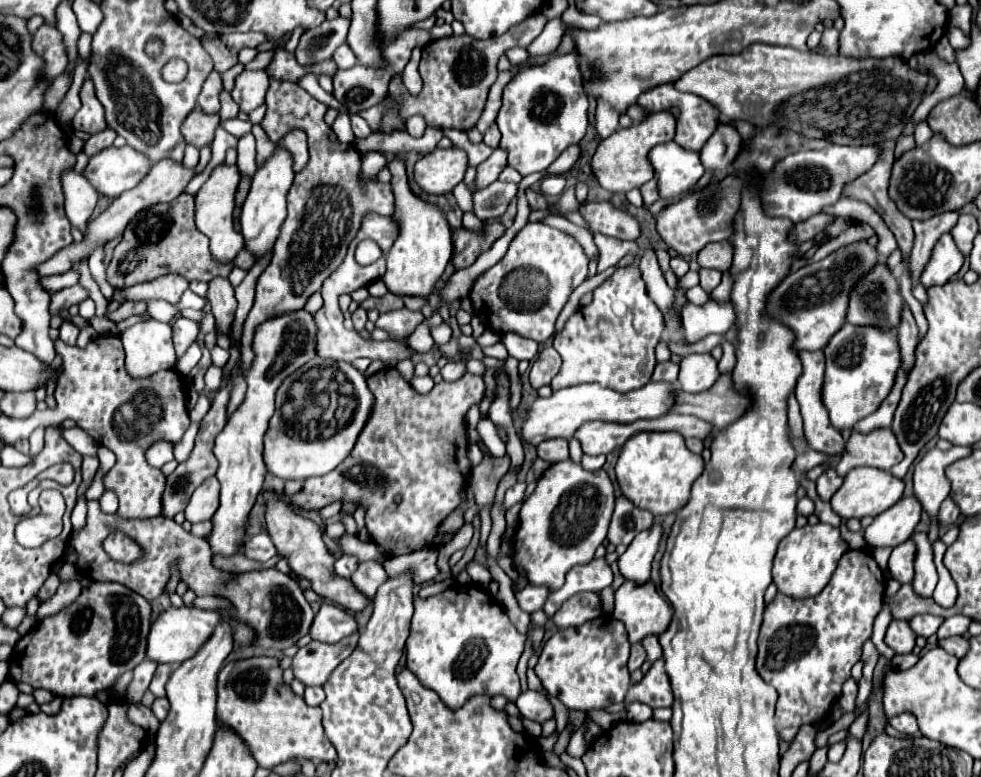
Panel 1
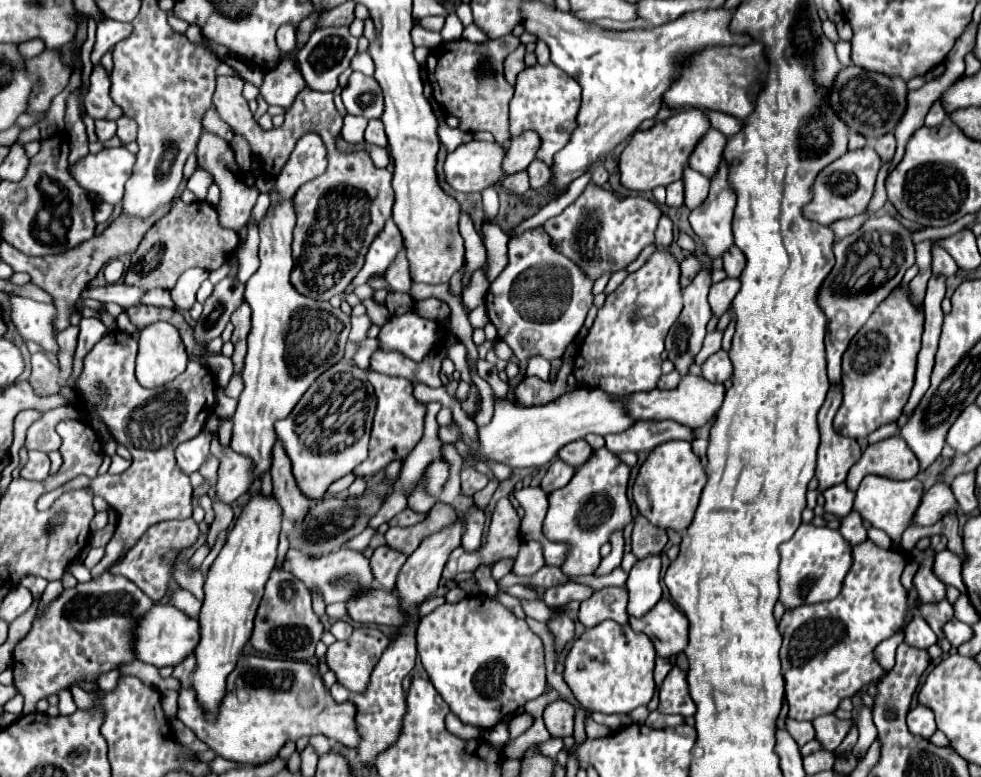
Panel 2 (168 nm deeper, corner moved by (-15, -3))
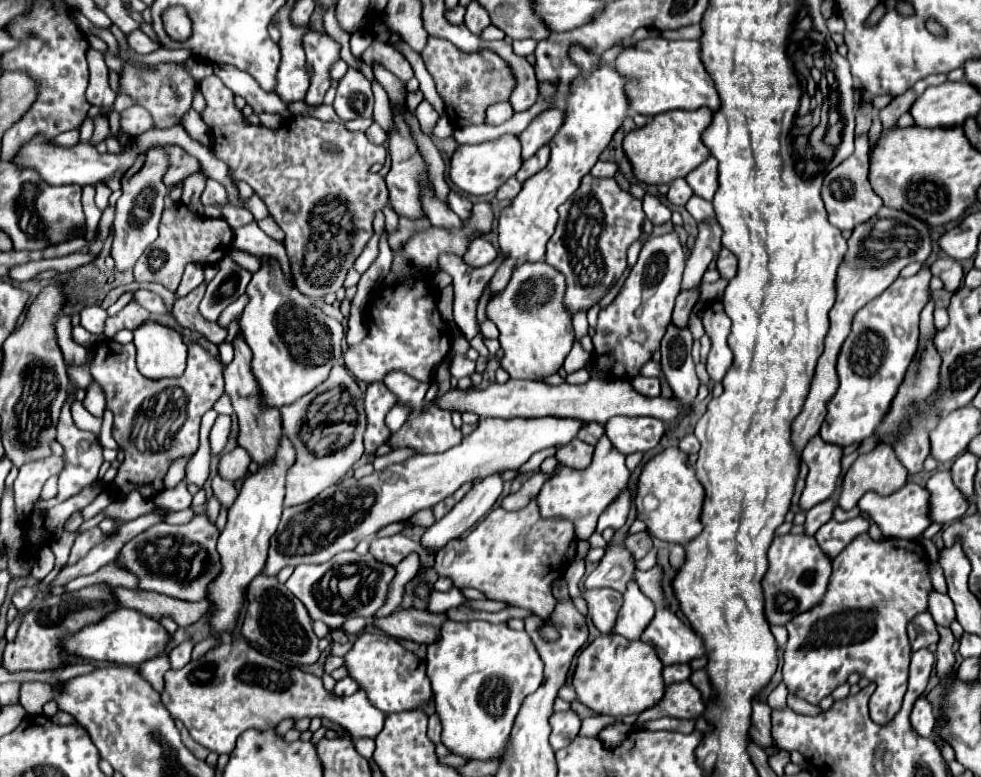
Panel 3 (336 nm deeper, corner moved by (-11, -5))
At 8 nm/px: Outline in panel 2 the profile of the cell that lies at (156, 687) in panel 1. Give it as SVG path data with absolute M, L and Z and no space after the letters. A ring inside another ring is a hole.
M190 653L184 661L180 661L180 663L174 667L172 677L180 679L180 681L182 681L182 687L188 687L188 685L190 685L188 677L190 677L190 673L194 671L194 667L196 667L196 657L194 657L194 653Z

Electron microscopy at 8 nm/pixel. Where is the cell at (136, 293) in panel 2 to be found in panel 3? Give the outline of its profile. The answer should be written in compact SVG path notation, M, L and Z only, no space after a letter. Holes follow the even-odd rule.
M136 289L134 297L132 297L138 305L142 305L144 309L148 309L154 315L166 315L166 305L162 301L160 295L148 291L148 289Z

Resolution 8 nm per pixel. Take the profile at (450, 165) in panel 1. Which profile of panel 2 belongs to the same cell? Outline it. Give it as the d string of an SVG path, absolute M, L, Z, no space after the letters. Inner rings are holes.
M470 141L448 153L444 163L446 181L462 193L476 193L494 187L504 179L502 161L506 147L486 141Z

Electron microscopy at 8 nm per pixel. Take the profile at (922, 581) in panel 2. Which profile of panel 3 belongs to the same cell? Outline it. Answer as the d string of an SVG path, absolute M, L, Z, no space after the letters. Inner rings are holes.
M930 591L930 595L928 595L928 613L934 617L934 621L938 625L944 625L944 627L948 627L956 617L952 599L938 591Z

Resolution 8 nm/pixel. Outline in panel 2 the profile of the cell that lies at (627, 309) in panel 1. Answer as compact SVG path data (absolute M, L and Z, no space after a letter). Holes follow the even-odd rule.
M654 251L648 261L606 297L596 321L582 341L576 359L574 375L580 387L602 389L612 395L628 395L636 391L650 391L656 387L662 371L664 337L682 311L680 261L668 251Z

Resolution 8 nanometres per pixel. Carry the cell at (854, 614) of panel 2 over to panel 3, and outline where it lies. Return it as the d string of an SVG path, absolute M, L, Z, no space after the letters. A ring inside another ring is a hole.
M868 533L858 535L838 557L834 557L830 589L824 595L822 603L786 623L788 643L784 647L782 681L788 693L812 705L818 705L838 685L846 683L852 671L858 671L862 677L876 684L874 694L869 699L870 718L880 725L890 723L902 705L908 681L910 641L906 637L906 625L918 613L926 611L930 591L932 583L928 577L928 561L924 547L918 541L886 539L884 543L878 543L872 541Z

